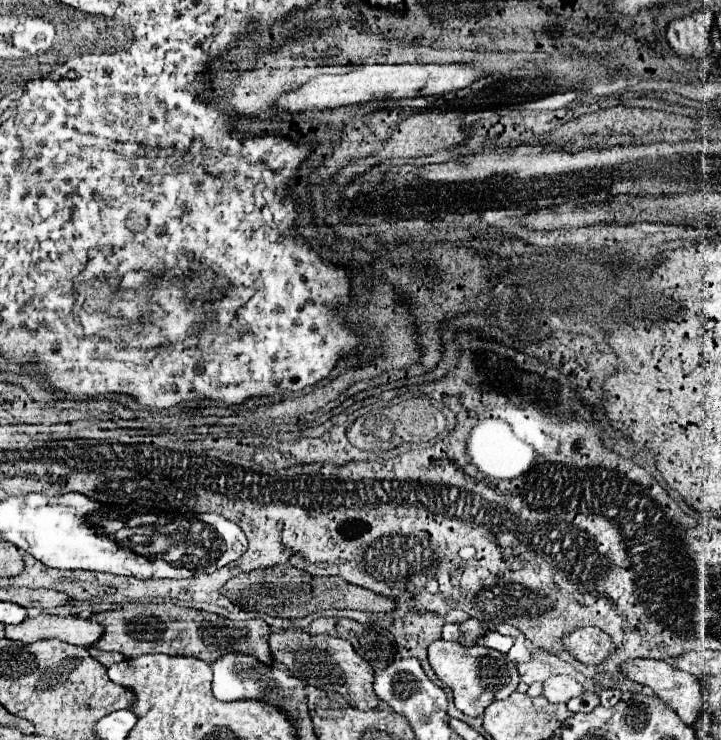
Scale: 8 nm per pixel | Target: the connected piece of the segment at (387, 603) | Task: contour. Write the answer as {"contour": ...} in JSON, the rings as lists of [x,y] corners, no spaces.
{"contour":[[[277,564],[271,568],[257,568],[251,572],[241,572],[239,576],[223,584],[223,596],[227,596],[235,606],[239,606],[245,612],[265,612],[269,616],[279,616],[279,618],[305,618],[309,614],[317,614],[329,608],[389,612],[395,606],[393,600],[379,596],[375,592],[369,592],[361,586],[353,586],[337,576],[333,578],[311,576],[305,570],[293,568],[291,564]]]}

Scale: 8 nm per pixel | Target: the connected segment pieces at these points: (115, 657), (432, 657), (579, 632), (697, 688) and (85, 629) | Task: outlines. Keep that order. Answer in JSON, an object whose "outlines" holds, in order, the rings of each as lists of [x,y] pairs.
{"outlines":[[[[87,648],[89,650],[89,654],[99,662],[99,664],[103,664],[105,668],[109,668],[109,666],[113,666],[113,664],[117,664],[117,662],[121,662],[121,660],[125,660],[121,654],[113,654],[113,652],[101,652],[101,650],[97,650],[97,648]]],[[[437,640],[429,646],[429,664],[439,676],[439,680],[453,690],[453,700],[457,710],[465,716],[481,716],[485,708],[495,700],[505,700],[517,690],[519,674],[515,664],[501,652],[485,646],[461,646],[459,642]]],[[[577,628],[563,636],[563,646],[575,660],[593,666],[613,652],[613,642],[599,628]]],[[[635,658],[635,660],[627,660],[619,666],[619,670],[625,674],[627,680],[639,682],[643,686],[649,686],[657,696],[661,696],[675,712],[677,716],[685,722],[685,724],[693,724],[693,720],[697,720],[697,716],[701,714],[701,704],[705,702],[705,690],[701,690],[701,684],[695,676],[691,676],[689,672],[677,670],[673,668],[669,662],[663,660],[645,660],[645,658]]],[[[37,614],[33,618],[23,620],[17,626],[7,626],[5,636],[9,640],[19,640],[23,644],[31,644],[35,640],[57,638],[75,646],[93,646],[103,636],[103,626],[91,620],[83,620],[77,616],[53,616],[53,614]]]]}

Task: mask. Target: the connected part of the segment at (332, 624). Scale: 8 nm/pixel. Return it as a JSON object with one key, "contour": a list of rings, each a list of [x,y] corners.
{"contour":[[[317,618],[309,626],[309,634],[327,634],[349,640],[355,652],[369,662],[373,670],[387,668],[397,654],[393,634],[375,624],[359,624],[347,618]]]}

